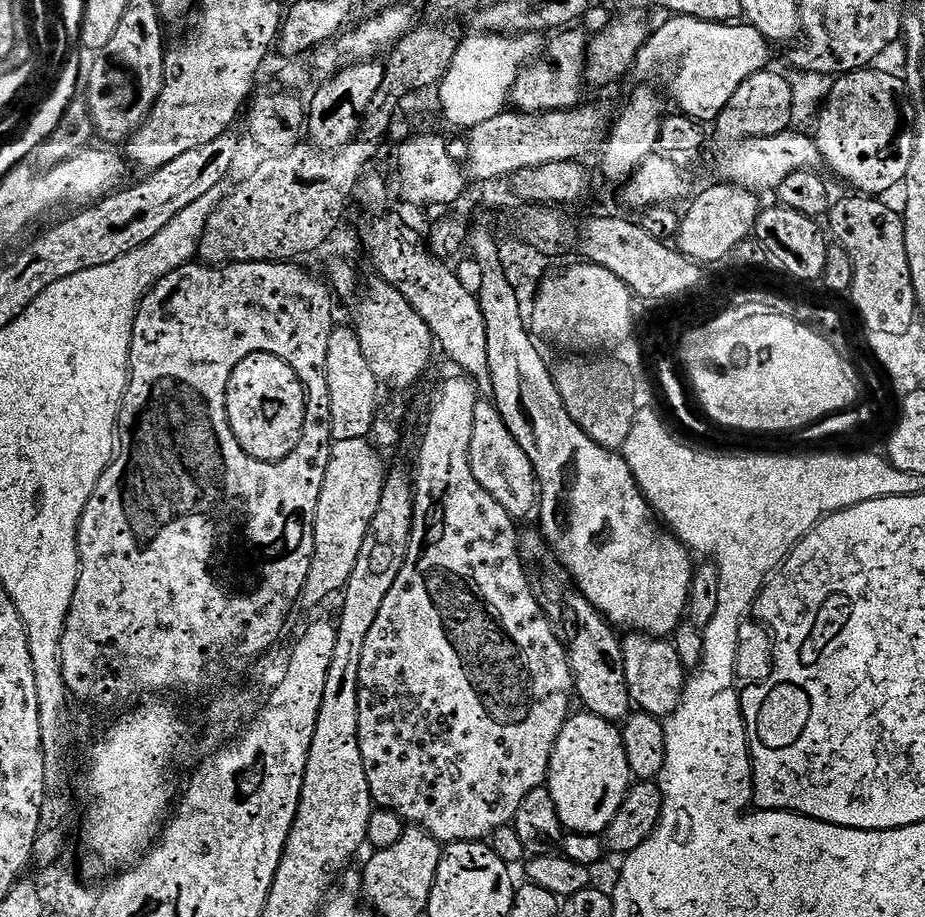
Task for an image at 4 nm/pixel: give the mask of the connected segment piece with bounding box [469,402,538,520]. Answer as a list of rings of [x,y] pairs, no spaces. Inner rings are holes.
[[[477,403],[474,414],[474,430],[470,444],[469,462],[472,472],[483,470],[484,482],[481,485],[488,493],[495,495],[499,502],[506,502],[512,511],[509,515],[515,520],[522,520],[535,511],[538,502],[538,481],[533,470],[533,464],[528,456],[516,444],[516,440],[510,434],[508,427],[502,422],[500,412],[495,403]]]

